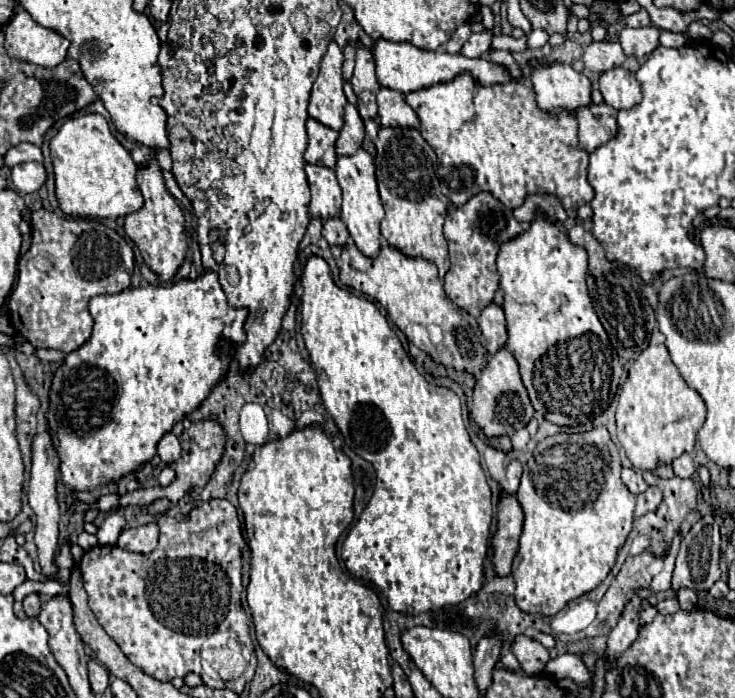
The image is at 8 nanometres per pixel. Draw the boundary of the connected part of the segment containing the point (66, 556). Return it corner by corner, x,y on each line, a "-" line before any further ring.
68,544
60,548
60,554
56,556
56,562
58,562
58,568
60,568
56,578
58,580
68,580
70,578
70,568
72,568
72,554
70,554

